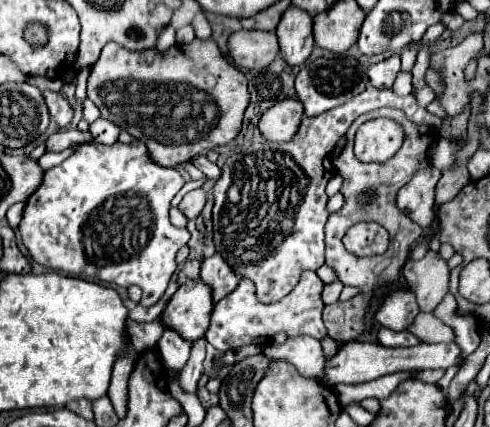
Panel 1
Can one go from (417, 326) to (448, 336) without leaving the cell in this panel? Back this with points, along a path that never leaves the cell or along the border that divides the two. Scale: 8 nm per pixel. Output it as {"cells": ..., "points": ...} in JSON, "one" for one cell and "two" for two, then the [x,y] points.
{"cells":"one","points":[[433,332]]}

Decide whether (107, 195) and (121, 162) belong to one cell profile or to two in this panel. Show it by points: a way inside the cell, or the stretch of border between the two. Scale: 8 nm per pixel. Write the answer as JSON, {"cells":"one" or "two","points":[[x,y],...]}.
{"cells":"one","points":[[110,178]]}

